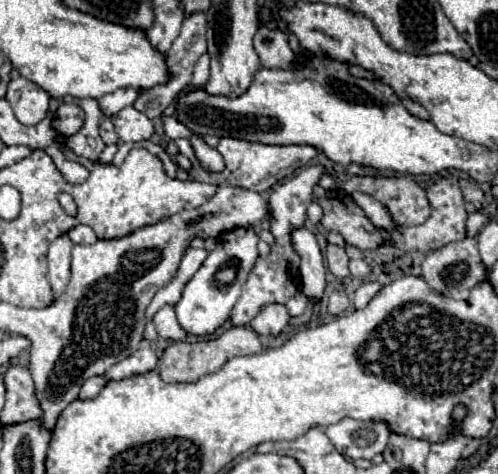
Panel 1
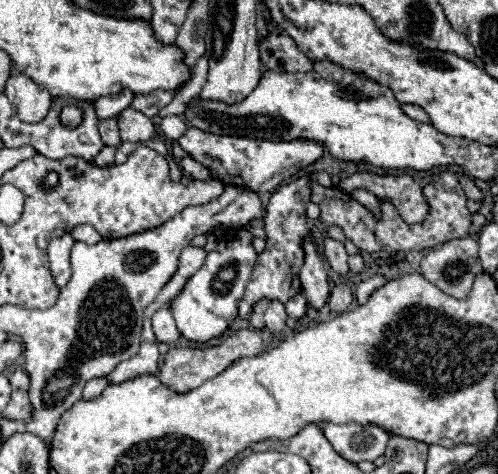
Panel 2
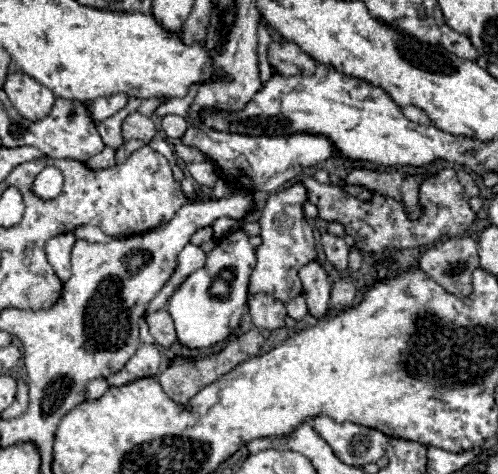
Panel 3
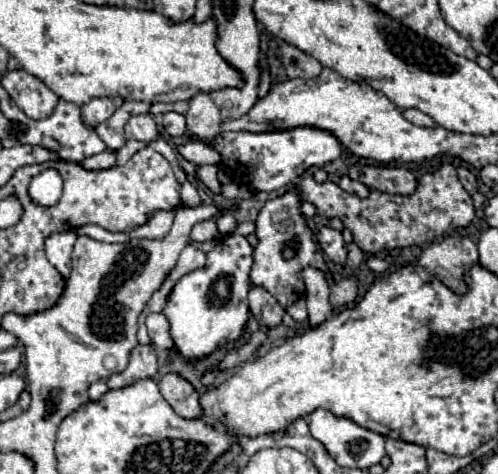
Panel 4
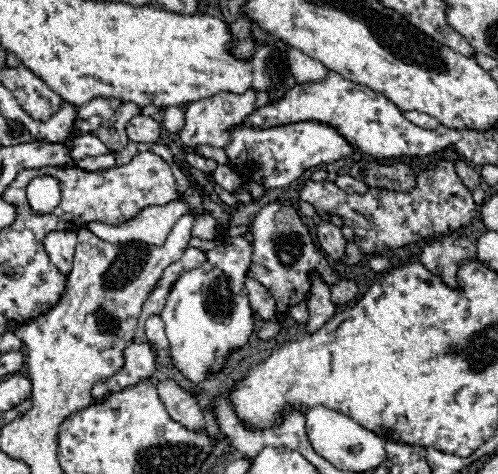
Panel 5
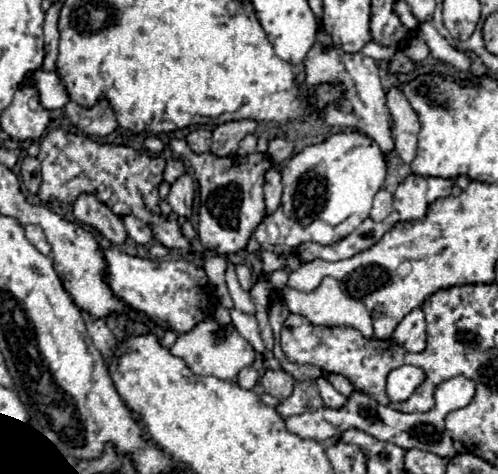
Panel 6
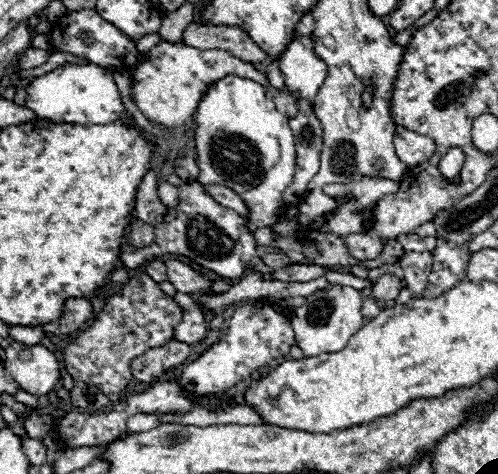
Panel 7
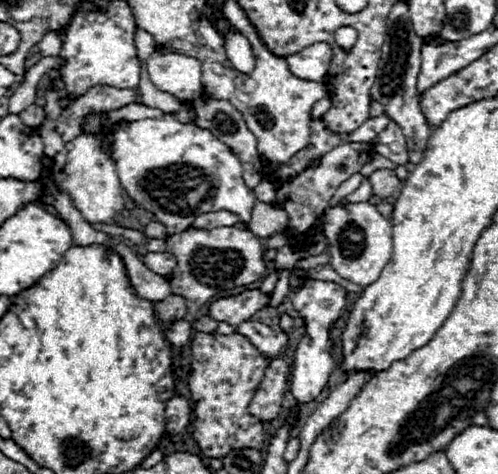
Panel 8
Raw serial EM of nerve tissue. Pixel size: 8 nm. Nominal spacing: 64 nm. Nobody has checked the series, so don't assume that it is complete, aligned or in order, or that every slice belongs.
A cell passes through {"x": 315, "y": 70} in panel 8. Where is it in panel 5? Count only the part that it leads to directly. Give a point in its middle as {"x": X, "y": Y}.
{"x": 60, "y": 247}

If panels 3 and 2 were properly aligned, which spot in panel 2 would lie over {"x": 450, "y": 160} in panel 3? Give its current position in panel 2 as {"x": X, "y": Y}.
{"x": 450, "y": 160}

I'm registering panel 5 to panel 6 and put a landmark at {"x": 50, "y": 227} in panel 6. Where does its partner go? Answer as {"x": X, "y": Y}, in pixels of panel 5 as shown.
{"x": 421, "y": 137}

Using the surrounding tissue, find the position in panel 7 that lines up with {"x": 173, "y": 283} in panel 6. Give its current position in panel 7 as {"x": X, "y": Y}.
{"x": 250, "y": 326}

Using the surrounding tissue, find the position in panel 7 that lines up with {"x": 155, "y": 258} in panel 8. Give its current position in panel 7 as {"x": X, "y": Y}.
{"x": 166, "y": 188}

